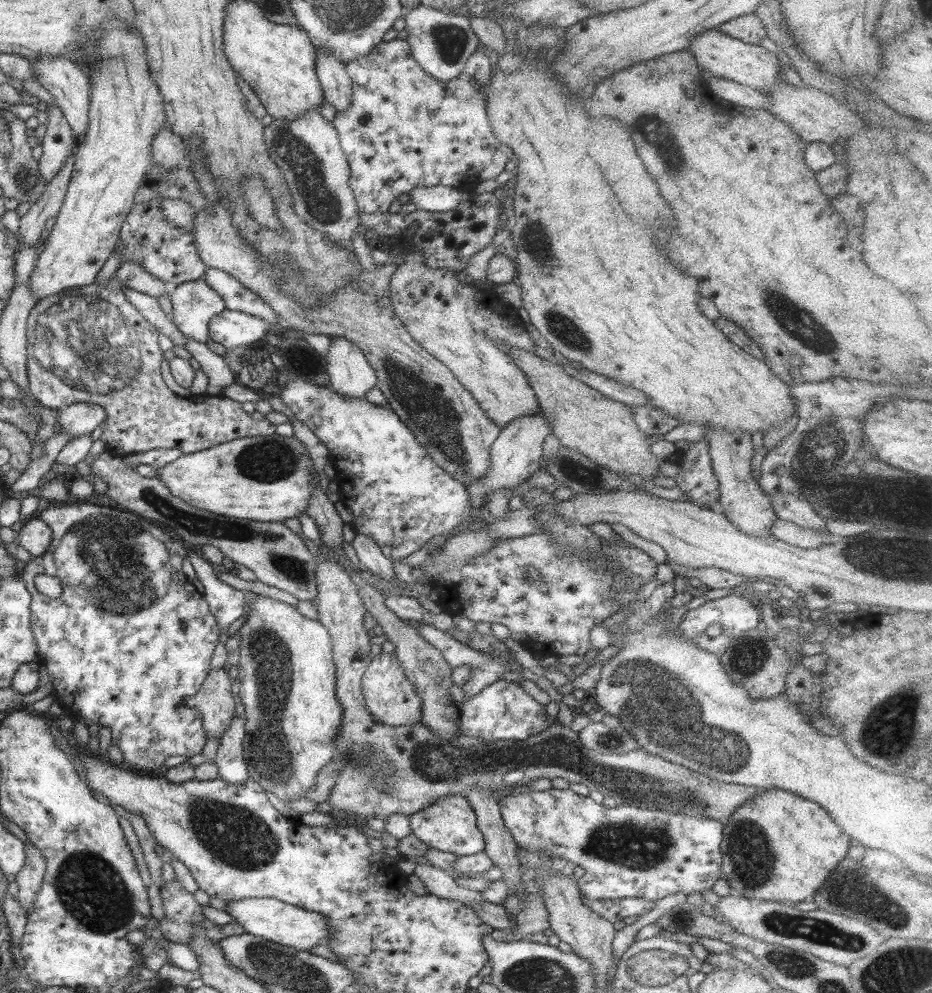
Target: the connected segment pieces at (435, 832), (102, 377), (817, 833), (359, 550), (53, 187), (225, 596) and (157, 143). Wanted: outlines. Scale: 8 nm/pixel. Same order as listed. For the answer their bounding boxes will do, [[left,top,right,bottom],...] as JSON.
[[410,795,485,857],[27,275,276,456],[721,788,850,905],[353,533,399,586],[18,155,74,246],[187,547,247,632],[151,128,187,170]]

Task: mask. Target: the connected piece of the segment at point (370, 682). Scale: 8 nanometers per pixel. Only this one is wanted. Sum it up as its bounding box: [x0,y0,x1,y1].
[361,653,423,726]

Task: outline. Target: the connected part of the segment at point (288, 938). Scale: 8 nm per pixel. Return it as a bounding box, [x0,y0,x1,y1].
[227,898,333,950]

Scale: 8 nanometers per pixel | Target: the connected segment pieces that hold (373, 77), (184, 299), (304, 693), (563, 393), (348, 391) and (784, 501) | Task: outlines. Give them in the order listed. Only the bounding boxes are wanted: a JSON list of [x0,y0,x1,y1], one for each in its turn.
[[332,39,515,215],[169,278,226,345],[237,594,344,803],[504,345,671,480],[327,337,377,398],[771,492,826,529]]

